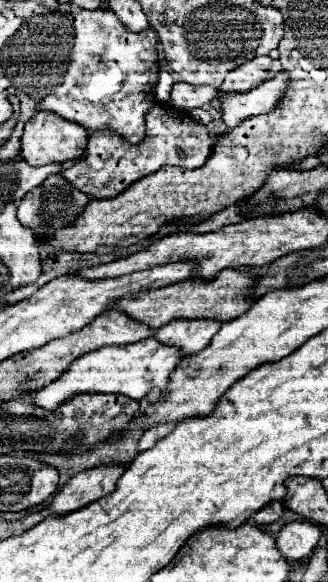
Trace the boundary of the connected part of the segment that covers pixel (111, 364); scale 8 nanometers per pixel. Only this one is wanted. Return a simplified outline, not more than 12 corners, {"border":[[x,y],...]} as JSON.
{"border":[[146,338],[84,354],[34,404],[80,392],[168,392],[184,352]]}

